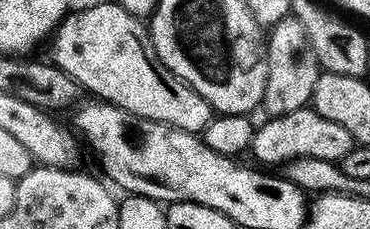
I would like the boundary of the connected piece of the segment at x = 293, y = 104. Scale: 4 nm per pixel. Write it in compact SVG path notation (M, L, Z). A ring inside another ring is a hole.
M293 16L280 20L271 27L264 42L266 63L268 64L268 80L264 80L264 96L261 109L271 118L288 116L288 112L296 112L300 108L310 106L316 80L324 71L316 60L316 51L312 48L312 40L308 40L308 32L304 24Z

